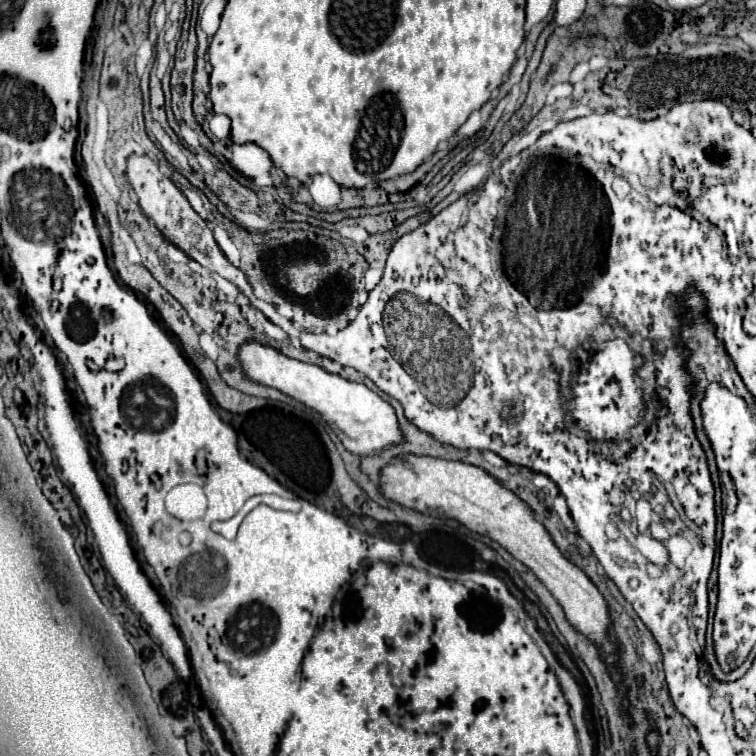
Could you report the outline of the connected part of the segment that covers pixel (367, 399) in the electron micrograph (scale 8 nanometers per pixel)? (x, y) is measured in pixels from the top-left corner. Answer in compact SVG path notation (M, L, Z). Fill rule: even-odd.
M258 341L242 343L238 347L236 357L242 365L246 379L266 387L274 387L290 395L292 399L320 413L326 423L336 425L344 435L348 435L352 439L352 441L344 441L344 447L348 451L356 455L372 455L392 443L402 441L402 433L400 433L398 419L394 415L392 405L388 405L380 395L376 395L364 383L354 383L354 381L342 379L340 375L328 373L318 365L286 357L282 351L262 345Z

